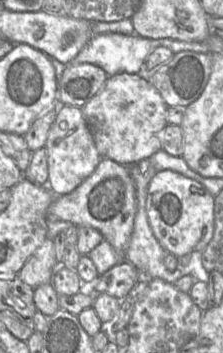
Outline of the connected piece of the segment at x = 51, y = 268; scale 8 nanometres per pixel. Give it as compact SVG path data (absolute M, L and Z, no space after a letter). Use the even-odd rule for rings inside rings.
M46 238L26 261L18 276L26 284L35 288L45 283L51 283L56 269L54 243L52 239Z

